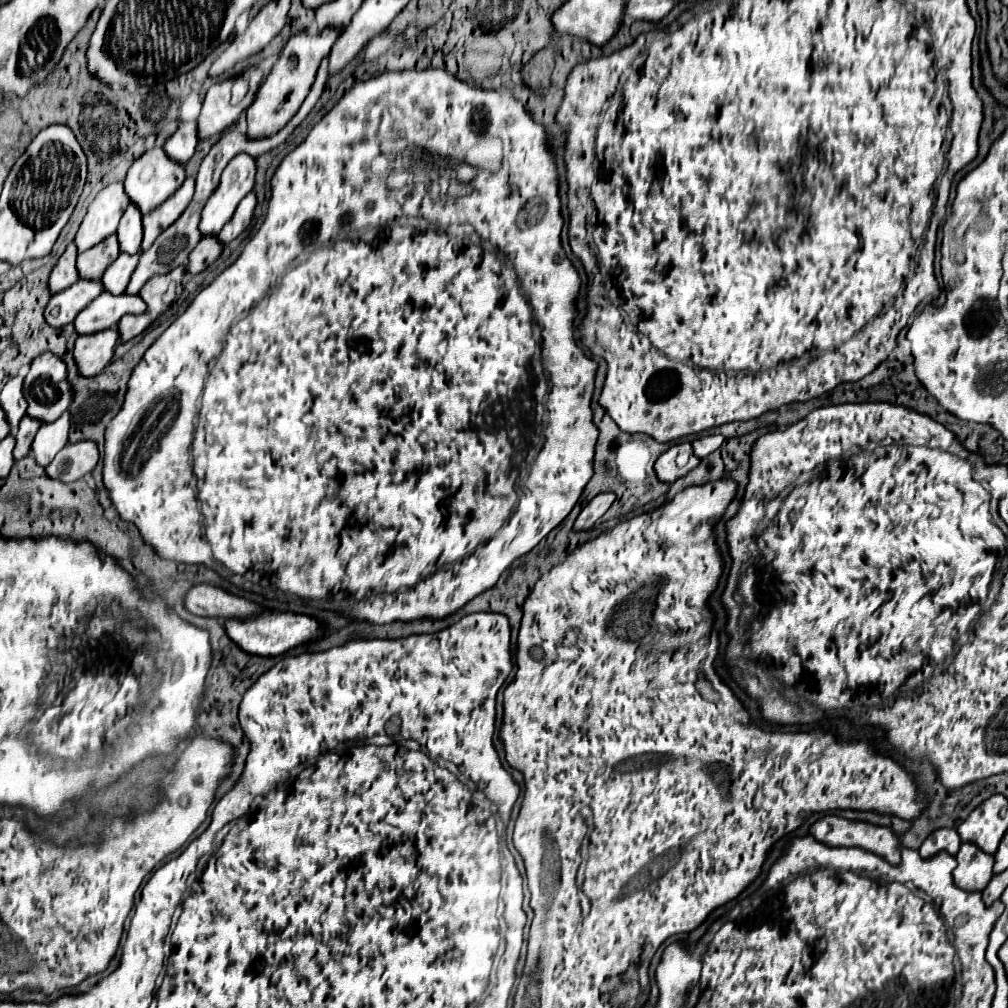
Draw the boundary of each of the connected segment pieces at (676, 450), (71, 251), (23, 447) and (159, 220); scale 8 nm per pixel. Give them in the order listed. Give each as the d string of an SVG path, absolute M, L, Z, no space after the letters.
M682 442L682 444L676 444L676 446L672 446L672 448L668 448L658 460L656 460L656 474L658 474L658 478L660 480L664 480L664 482L674 482L674 480L678 480L678 478L682 478L684 474L688 474L690 470L694 470L698 464L700 464L700 460L692 454L690 456L690 462L686 464L686 466L678 466L676 464L676 456L678 454L682 454L682 452L690 452L692 450L692 444L690 442Z
M68 244L68 248L64 250L64 254L60 256L60 260L56 262L52 274L50 274L50 292L60 292L60 290L66 290L68 286L72 286L72 282L78 282L80 280L80 274L78 274L78 268L76 268L76 256L78 256L78 250L74 244Z
M28 414L20 420L20 428L16 434L16 450L14 450L16 460L20 460L32 452L32 442L34 442L34 436L40 426L42 426L42 422L38 418L28 416Z
M186 178L184 184L180 186L180 190L172 198L168 198L168 202L160 204L156 210L152 210L144 216L142 250L148 250L152 246L152 242L160 236L160 232L164 232L170 224L174 224L174 220L180 218L180 214L186 210L186 206L190 204L190 200L194 196L194 186L196 186L196 180Z

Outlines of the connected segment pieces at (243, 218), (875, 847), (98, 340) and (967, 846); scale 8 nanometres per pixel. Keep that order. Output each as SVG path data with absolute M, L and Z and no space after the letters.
M252 190L252 192L248 192L246 194L246 198L238 204L238 208L236 208L236 212L234 212L234 216L232 216L232 220L220 230L220 238L222 238L222 242L230 242L230 240L234 240L248 224L250 224L250 220L252 220L252 214L254 214L254 208L256 208L256 192Z
M822 816L810 826L810 834L824 842L826 846L856 846L872 850L888 858L888 862L898 862L898 838L886 826L874 826L860 820L846 820L842 816Z
M116 328L102 330L98 334L86 334L76 340L74 358L78 362L80 374L96 376L114 356L114 348L120 342L120 332Z
M962 842L956 862L958 866L954 868L954 882L962 890L984 890L988 884L988 878L992 878L992 858L990 854L984 854L978 846L972 842Z

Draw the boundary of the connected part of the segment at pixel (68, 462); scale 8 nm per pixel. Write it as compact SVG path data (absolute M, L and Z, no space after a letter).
M82 440L64 446L64 450L56 454L52 464L46 466L46 472L48 476L58 478L62 482L74 482L88 476L96 468L98 458L98 444L92 440Z

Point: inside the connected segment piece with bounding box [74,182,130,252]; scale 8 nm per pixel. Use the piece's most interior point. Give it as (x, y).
(105, 212)

